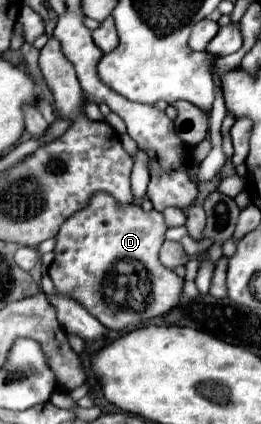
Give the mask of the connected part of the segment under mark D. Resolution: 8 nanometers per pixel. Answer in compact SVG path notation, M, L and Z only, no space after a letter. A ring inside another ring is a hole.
M94 194L90 206L72 214L56 234L54 262L48 268L48 274L60 294L72 296L86 310L102 322L106 328L124 332L130 328L144 326L150 318L166 314L178 304L178 296L182 292L182 278L172 270L164 268L158 260L158 250L164 242L164 216L158 210L144 212L138 204L118 206L118 202L110 194Z

